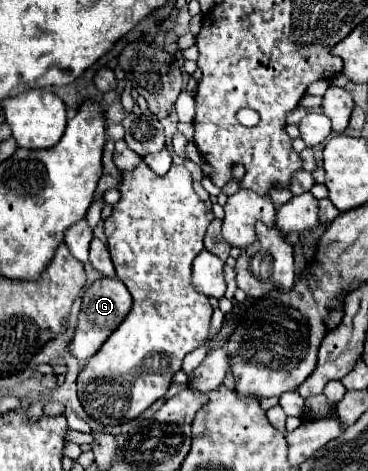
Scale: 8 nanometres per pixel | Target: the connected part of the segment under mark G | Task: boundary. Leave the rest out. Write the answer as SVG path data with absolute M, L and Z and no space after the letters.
M100 278L94 284L88 286L84 298L82 298L82 312L78 316L78 328L76 334L70 342L70 352L80 360L80 362L88 362L98 350L100 346L108 340L108 336L122 324L122 320L128 316L128 312L132 310L132 296L128 292L128 288L118 280L118 278Z

